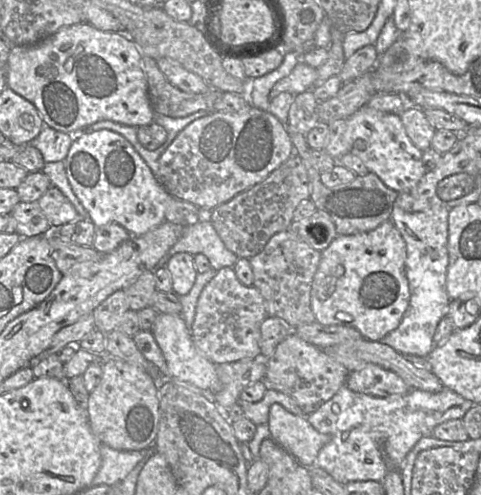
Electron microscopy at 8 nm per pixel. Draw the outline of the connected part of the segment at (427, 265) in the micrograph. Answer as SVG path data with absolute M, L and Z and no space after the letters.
M393 207L390 220L401 233L407 248L405 273L410 300L399 326L380 341L404 356L426 358L436 346L434 334L440 320L447 316L450 297L446 290L449 263L447 250L449 208L432 208L409 213Z

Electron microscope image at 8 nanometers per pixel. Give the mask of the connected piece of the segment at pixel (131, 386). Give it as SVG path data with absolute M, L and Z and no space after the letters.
M121 359L102 364L102 376L90 392L87 417L102 444L117 450L141 450L153 446L159 422L158 383L145 371Z

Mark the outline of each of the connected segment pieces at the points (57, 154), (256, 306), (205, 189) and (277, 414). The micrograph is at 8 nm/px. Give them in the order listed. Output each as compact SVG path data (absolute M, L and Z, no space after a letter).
M44 126L30 144L41 152L45 163L63 162L73 141L74 136Z
M233 267L217 270L198 298L191 337L197 350L214 364L260 359L260 327L268 317L264 299L254 286L242 284Z
M255 107L238 112L216 112L188 124L159 158L157 180L173 197L210 211L263 181L294 154L289 133L272 114Z
M280 404L269 409L270 438L290 452L303 466L312 467L328 436L315 429L305 416L295 415Z

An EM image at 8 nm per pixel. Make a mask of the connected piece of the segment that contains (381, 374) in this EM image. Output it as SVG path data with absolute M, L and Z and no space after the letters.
M373 364L351 371L345 386L354 392L378 397L406 394L412 390L397 373Z

